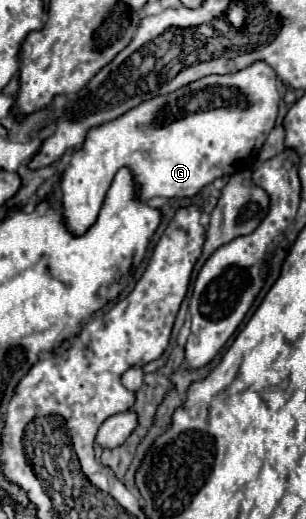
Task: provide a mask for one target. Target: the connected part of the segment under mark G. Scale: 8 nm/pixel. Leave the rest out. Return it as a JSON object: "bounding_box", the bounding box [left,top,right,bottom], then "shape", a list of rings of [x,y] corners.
{"bounding_box":[62,60,280,234],"shape":[[[258,60],[238,72],[212,74],[190,82],[166,96],[150,98],[140,106],[128,110],[120,118],[92,128],[84,140],[84,146],[72,154],[70,166],[62,174],[62,204],[68,230],[72,230],[74,234],[84,234],[84,230],[88,230],[92,222],[96,222],[104,194],[116,170],[122,166],[128,166],[132,170],[136,184],[140,186],[140,198],[144,200],[156,196],[190,198],[196,196],[214,178],[236,174],[238,166],[240,170],[250,168],[258,158],[264,138],[274,128],[278,102],[280,94],[276,88],[276,74],[266,62]]]}

